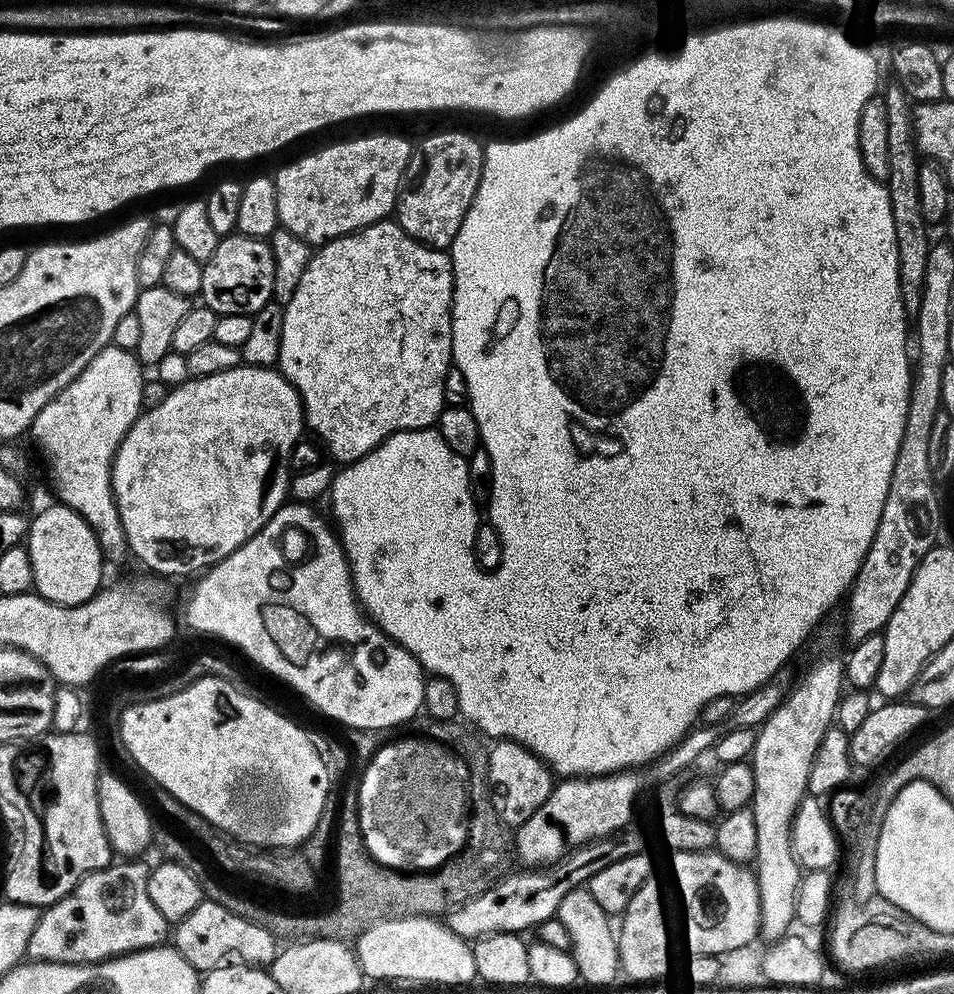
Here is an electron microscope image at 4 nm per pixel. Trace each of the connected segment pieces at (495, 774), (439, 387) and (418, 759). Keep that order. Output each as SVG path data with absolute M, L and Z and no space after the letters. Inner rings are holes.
M503 738L488 748L488 792L492 795L492 808L504 824L518 826L546 802L554 787L554 773L543 760L539 760L529 748L523 748L512 740Z
M395 219L380 220L352 232L348 236L339 236L328 244L321 244L313 251L312 260L306 266L306 274L302 274L302 282L298 282L298 290L294 290L294 298L283 305L282 318L282 350L278 371L296 387L296 393L304 407L304 419L310 432L313 432L328 447L331 459L337 465L353 464L361 460L370 450L374 450L386 438L396 432L413 432L419 428L430 428L435 425L444 403L444 383L448 369L452 363L452 292L456 284L452 280L452 257L447 251L429 248L420 244Z
M404 738L396 742L385 743L372 755L370 761L363 767L362 778L356 786L357 804L358 804L358 822L360 828L360 837L365 848L371 854L372 859L385 867L402 872L408 870L422 870L429 872L439 868L446 861L451 860L457 852L463 849L465 845L466 832L464 830L464 810L466 808L466 792L462 784L460 770L457 762L449 756L448 750L439 743L432 740L418 740L416 738Z

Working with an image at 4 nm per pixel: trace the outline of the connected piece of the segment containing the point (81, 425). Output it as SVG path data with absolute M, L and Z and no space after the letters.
M115 346L103 348L94 354L94 358L90 358L86 370L82 370L74 382L67 384L50 402L46 402L46 406L42 406L42 410L33 418L30 429L30 436L36 439L37 446L48 455L48 476L56 487L55 499L77 512L90 525L100 544L100 551L109 561L120 560L128 552L122 518L118 518L118 506L112 493L112 463L122 438L126 438L130 426L134 426L144 408L142 390L146 373L143 371L145 369L136 359L135 352L127 352Z

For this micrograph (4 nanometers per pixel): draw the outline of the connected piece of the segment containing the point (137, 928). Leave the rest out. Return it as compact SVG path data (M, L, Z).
M113 862L107 868L91 872L86 878L82 878L78 882L78 886L71 892L70 895L64 896L57 904L50 904L40 913L40 920L34 928L33 934L30 935L30 940L27 949L27 959L35 962L41 960L42 962L54 962L55 964L96 964L100 960L110 960L114 956L125 956L128 952L137 952L143 948L155 948L163 945L164 940L169 939L170 936L170 921L162 914L158 914L158 906L154 906L154 902L150 902L150 890L148 889L148 873L150 871L149 865L136 864L140 862Z

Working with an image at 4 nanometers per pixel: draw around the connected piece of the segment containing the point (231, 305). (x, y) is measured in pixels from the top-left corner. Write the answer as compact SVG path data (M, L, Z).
M239 234L222 236L214 254L203 261L203 266L199 299L203 307L214 310L217 316L242 314L252 317L262 306L273 303L274 254L267 239Z

